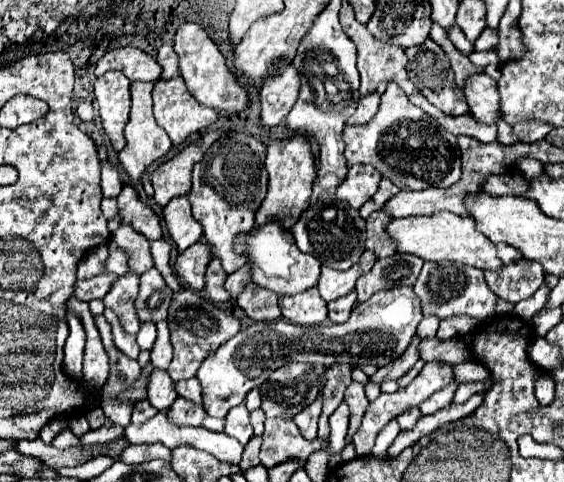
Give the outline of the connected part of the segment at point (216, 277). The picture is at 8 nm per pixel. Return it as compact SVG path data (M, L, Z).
M214 257L206 267L206 287L204 287L204 291L214 303L224 303L230 299L230 295L224 289L224 281L226 281L226 273L220 265L220 259Z

